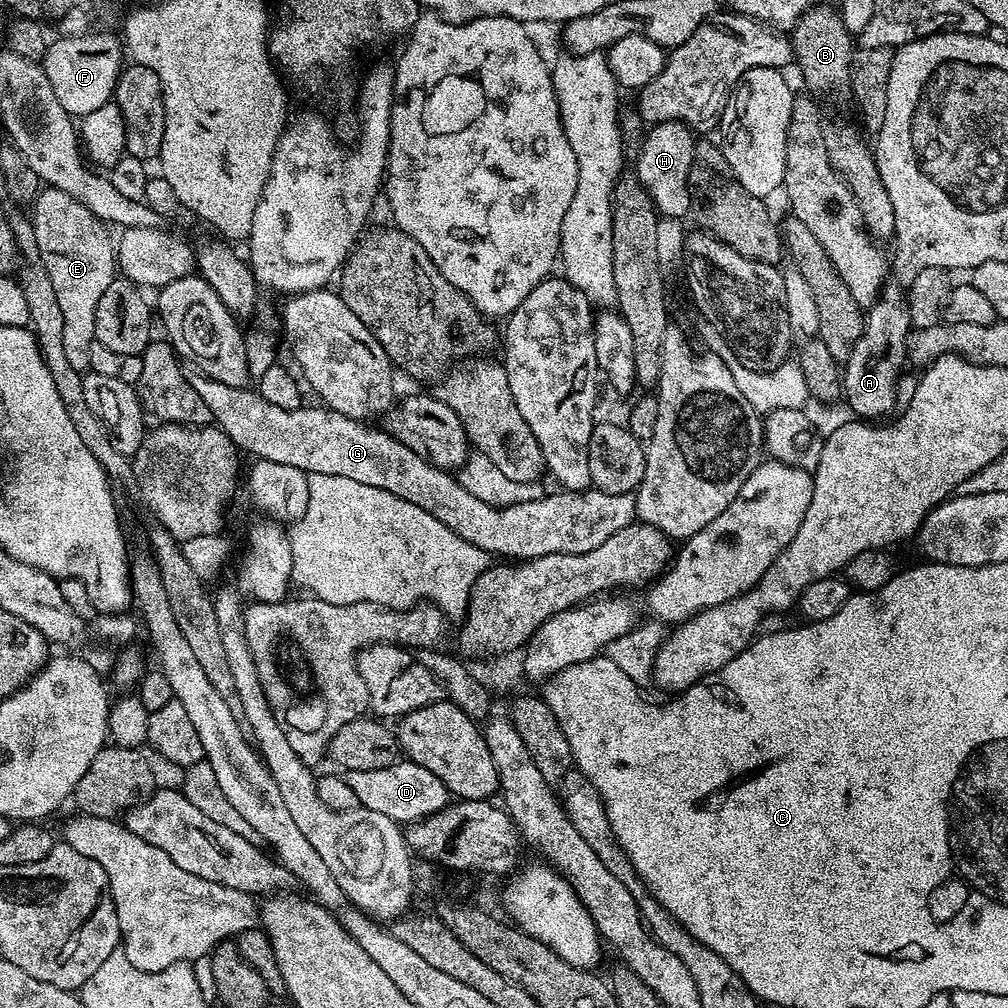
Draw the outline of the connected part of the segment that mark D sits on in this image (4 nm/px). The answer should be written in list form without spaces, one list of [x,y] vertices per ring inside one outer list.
[[[407,758],[397,759],[395,764],[382,766],[380,770],[347,770],[342,778],[346,786],[358,794],[361,808],[384,814],[400,826],[426,818],[450,802],[450,793],[442,778],[438,778],[438,774],[430,774],[426,766],[418,766]]]

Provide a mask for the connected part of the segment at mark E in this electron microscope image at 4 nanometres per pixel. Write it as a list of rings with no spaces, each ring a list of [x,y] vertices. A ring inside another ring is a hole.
[[[45,187],[34,201],[36,213],[31,213],[37,232],[45,270],[53,283],[63,319],[63,345],[70,366],[84,370],[90,362],[90,346],[96,340],[94,334],[94,310],[98,310],[98,298],[102,298],[106,286],[117,279],[118,267],[113,237],[108,237],[109,225],[99,220],[78,198],[57,188]]]

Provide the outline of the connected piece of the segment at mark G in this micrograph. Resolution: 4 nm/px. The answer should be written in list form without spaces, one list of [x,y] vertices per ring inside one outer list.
[[[199,374],[189,375],[188,381],[190,386],[194,386],[198,398],[206,402],[215,427],[221,428],[241,453],[249,452],[256,460],[282,462],[284,466],[294,466],[306,474],[334,474],[342,478],[351,478],[353,482],[362,482],[362,486],[386,490],[426,510],[447,528],[454,530],[454,534],[489,554],[501,552],[504,556],[514,556],[510,558],[517,558],[522,562],[542,555],[584,554],[588,550],[597,549],[612,534],[635,521],[636,498],[633,493],[606,494],[604,491],[595,490],[555,490],[556,492],[550,493],[549,496],[536,496],[533,500],[520,500],[517,504],[487,504],[482,502],[482,498],[474,498],[474,494],[470,494],[466,486],[462,486],[451,471],[435,468],[430,462],[426,462],[426,458],[414,454],[410,446],[406,446],[383,427],[371,428],[371,423],[346,418],[346,414],[338,414],[323,406],[274,406],[272,402],[266,402],[266,398],[262,398],[259,391],[252,389],[251,392],[251,387],[225,386],[222,382],[214,382],[214,378],[206,378]]]

